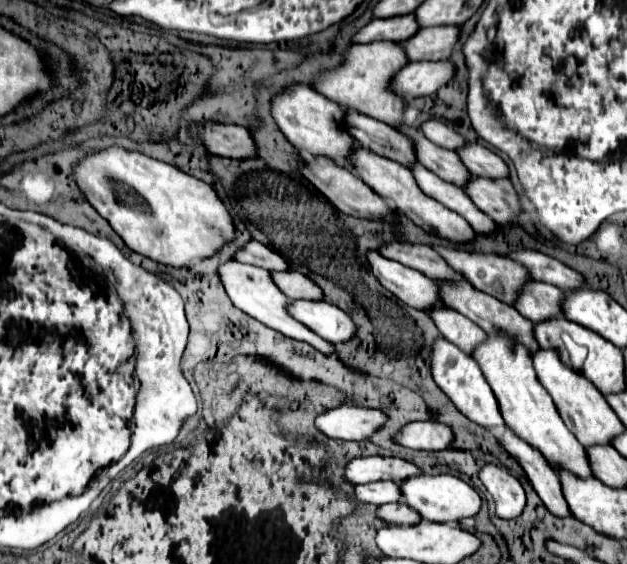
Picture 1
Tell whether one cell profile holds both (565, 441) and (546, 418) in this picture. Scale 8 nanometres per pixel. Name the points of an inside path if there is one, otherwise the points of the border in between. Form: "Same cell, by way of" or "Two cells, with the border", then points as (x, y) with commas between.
Same cell, by way of (555, 427)

